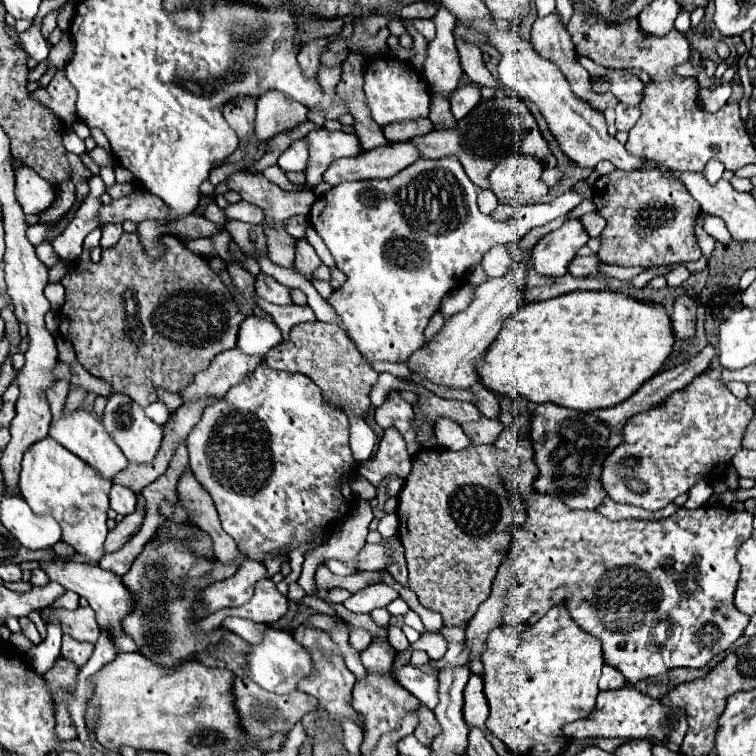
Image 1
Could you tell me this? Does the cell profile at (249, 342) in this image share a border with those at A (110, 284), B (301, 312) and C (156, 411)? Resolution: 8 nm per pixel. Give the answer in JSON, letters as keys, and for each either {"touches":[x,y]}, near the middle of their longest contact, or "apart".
{"A":{"touches":[239,330]},"B":{"touches":[278,328]},"C":"apart"}

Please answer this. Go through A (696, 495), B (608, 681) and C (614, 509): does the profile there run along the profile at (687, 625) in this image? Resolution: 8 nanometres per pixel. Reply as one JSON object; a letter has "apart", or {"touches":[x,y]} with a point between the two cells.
{"A":{"touches":[695,508]},"B":{"touches":[617,669]},"C":{"touches":[627,519]}}

